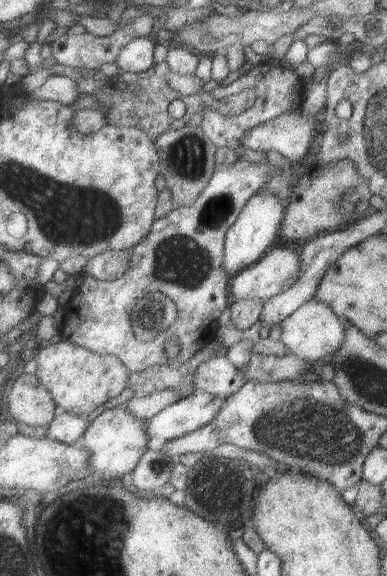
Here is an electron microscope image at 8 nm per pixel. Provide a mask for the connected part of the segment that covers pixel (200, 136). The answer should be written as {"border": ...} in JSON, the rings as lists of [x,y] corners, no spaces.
{"border":[[[202,126],[166,131],[155,143],[161,156],[161,174],[165,177],[166,186],[173,192],[175,203],[178,207],[193,205],[214,176],[219,146],[210,140]]]}

